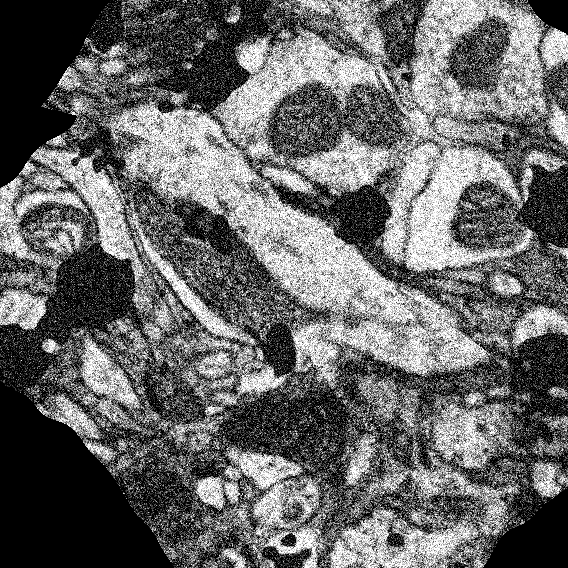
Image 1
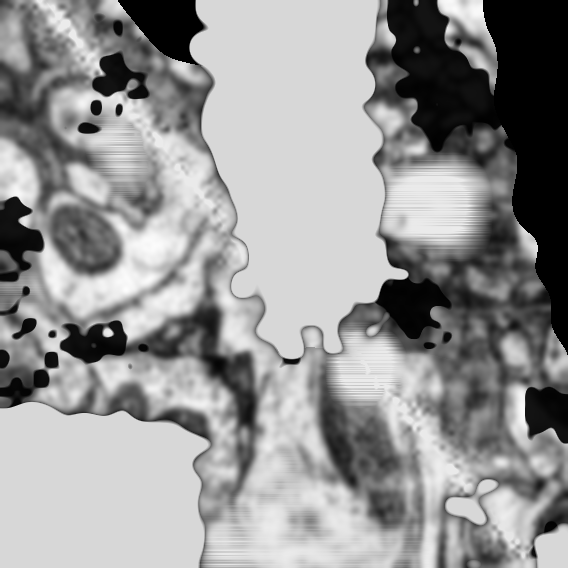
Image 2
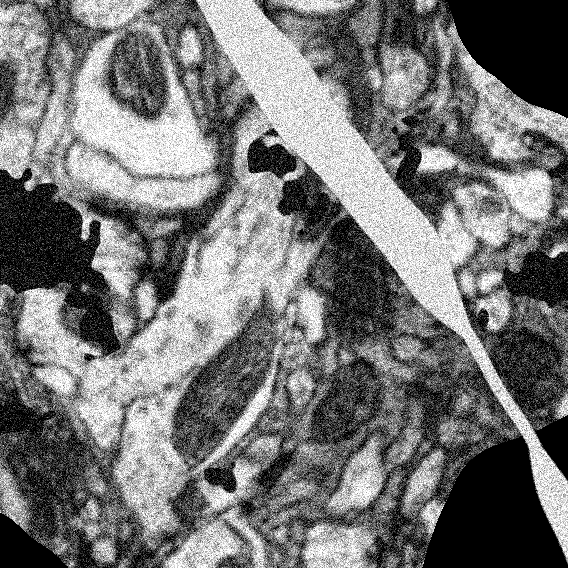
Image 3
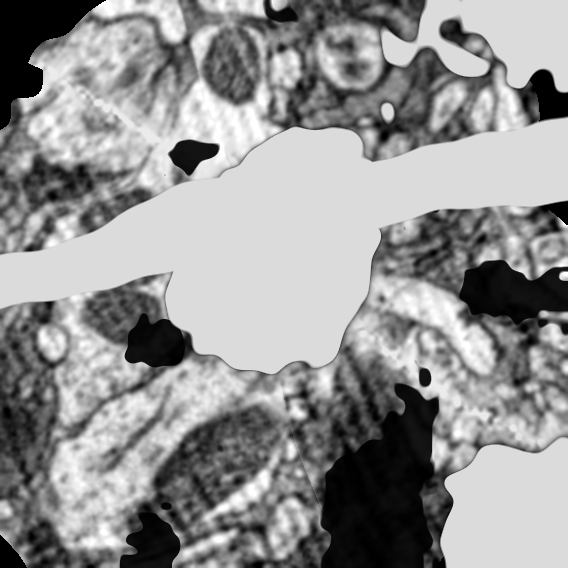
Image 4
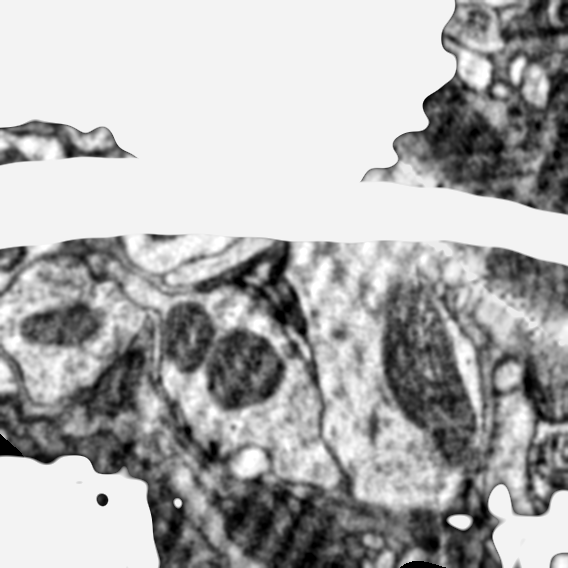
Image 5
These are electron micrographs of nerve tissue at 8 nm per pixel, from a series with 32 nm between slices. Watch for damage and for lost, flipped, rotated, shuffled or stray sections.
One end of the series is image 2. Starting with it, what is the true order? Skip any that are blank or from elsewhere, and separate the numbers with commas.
2, 4, 5, 3, 1

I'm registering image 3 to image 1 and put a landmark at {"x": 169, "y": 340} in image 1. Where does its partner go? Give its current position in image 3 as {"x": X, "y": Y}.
{"x": 289, "y": 428}

